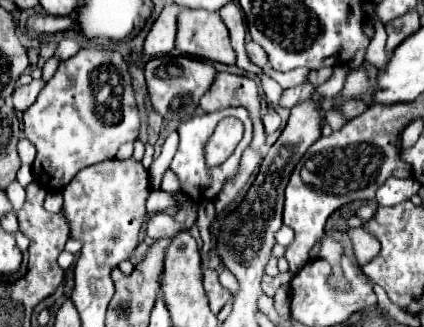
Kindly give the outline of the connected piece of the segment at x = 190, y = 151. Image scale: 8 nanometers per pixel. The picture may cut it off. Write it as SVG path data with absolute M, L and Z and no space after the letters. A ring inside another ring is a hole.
M226 108L226 110L220 110L220 112L212 112L212 114L198 114L198 116L192 116L188 118L186 122L180 124L178 128L178 134L180 134L180 146L178 146L178 152L170 164L170 168L174 170L174 174L178 176L180 180L180 188L182 192L194 202L200 203L201 201L213 201L218 192L224 188L226 182L230 182L238 170L240 170L240 158L242 158L242 152L250 146L250 140L252 140L252 122L248 118L248 112L244 108ZM226 116L234 116L238 118L242 124L244 124L244 138L240 140L240 144L236 146L234 154L220 166L208 166L206 164L206 158L204 158L204 144L208 142L208 138L212 136L216 124L226 118Z

